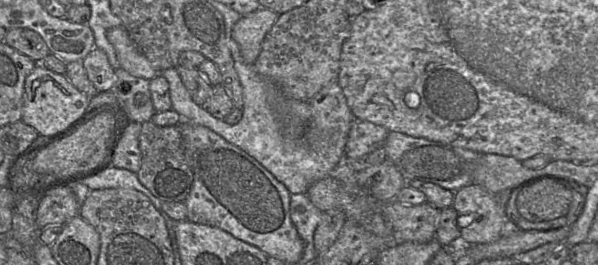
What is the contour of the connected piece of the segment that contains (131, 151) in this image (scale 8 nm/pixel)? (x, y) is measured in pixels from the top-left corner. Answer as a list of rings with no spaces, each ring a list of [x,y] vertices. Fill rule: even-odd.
[[[127,118],[126,130],[116,148],[113,166],[137,173],[141,167],[139,135],[142,123]]]

